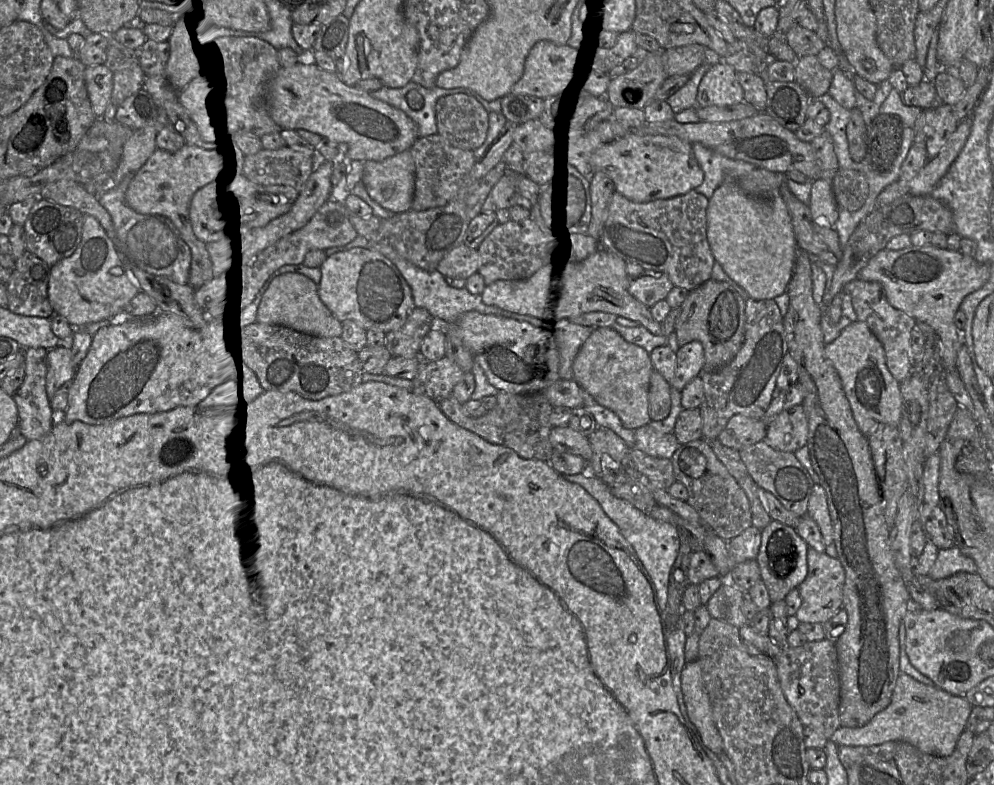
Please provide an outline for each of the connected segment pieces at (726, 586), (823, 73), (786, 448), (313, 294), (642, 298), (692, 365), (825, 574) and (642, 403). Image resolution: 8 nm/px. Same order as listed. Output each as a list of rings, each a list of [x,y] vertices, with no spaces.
[[[725,580],[705,605],[712,618],[741,628],[749,622],[742,612],[742,603],[746,596],[748,592],[734,582]]]
[[[816,55],[799,57],[795,63],[795,81],[811,98],[820,98],[828,93],[834,73],[825,68]]]
[[[802,404],[781,412],[767,426],[766,442],[778,451],[795,453],[807,445],[808,420]]]
[[[285,273],[270,283],[263,297],[261,323],[280,325],[317,337],[331,338],[342,335],[342,322],[321,301],[318,286],[312,279],[299,273]]]
[[[643,270],[638,275],[628,275],[628,292],[648,308],[665,299],[673,287],[668,275],[662,271]]]
[[[692,341],[680,347],[675,354],[675,374],[669,384],[681,392],[691,380],[701,377],[705,362],[704,349],[701,342]]]
[[[812,547],[808,548],[807,561],[807,576],[798,587],[802,605],[796,613],[796,617],[800,623],[824,624],[833,618],[843,606],[845,570],[838,558],[832,558],[825,552],[819,553]]]
[[[611,327],[596,328],[577,353],[572,365],[573,380],[601,406],[613,411],[627,429],[649,424],[649,386],[654,371],[650,354],[627,342]]]

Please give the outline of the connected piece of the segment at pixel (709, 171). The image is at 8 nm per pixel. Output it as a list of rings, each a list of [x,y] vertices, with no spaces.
[[[699,142],[693,143],[692,148],[704,173],[702,184],[694,190],[708,199],[725,180],[737,180],[757,168],[751,163],[725,157]]]

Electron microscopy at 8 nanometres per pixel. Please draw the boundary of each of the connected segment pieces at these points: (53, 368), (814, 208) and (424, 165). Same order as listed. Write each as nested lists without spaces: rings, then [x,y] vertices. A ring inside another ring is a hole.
[[[63,344],[48,350],[48,371],[46,375],[46,392],[51,400],[64,385],[71,383],[77,367],[73,363],[69,344]]]
[[[818,178],[811,181],[810,211],[816,224],[834,228],[839,218],[839,206],[836,202],[832,183]]]
[[[438,133],[417,137],[409,151],[415,164],[415,188],[411,208],[416,211],[441,207],[454,199],[464,176],[475,164],[472,150],[456,148]]]

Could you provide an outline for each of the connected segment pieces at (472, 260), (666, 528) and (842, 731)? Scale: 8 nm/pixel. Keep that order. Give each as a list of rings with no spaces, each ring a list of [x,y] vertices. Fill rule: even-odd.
[[[464,243],[451,250],[437,265],[437,270],[443,276],[462,279],[478,272],[478,268],[478,251]]]
[[[588,472],[563,476],[568,481],[580,485],[598,501],[606,515],[617,525],[621,534],[634,548],[654,584],[658,603],[660,608],[664,610],[665,619],[670,571],[680,547],[678,529],[672,524],[652,518],[630,502],[614,496],[610,491],[610,486]]]
[[[900,673],[890,704],[866,725],[858,728],[840,726],[830,740],[838,746],[875,746],[890,741],[911,744],[925,754],[950,756],[966,728],[972,705],[964,696],[952,695],[936,685],[923,684]]]

